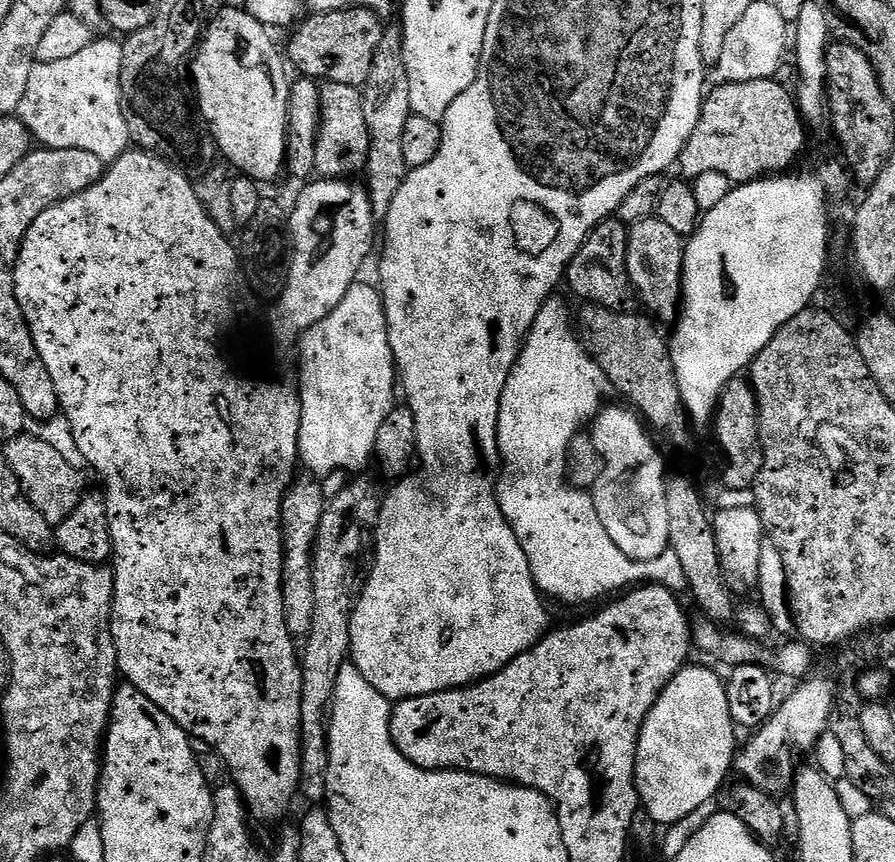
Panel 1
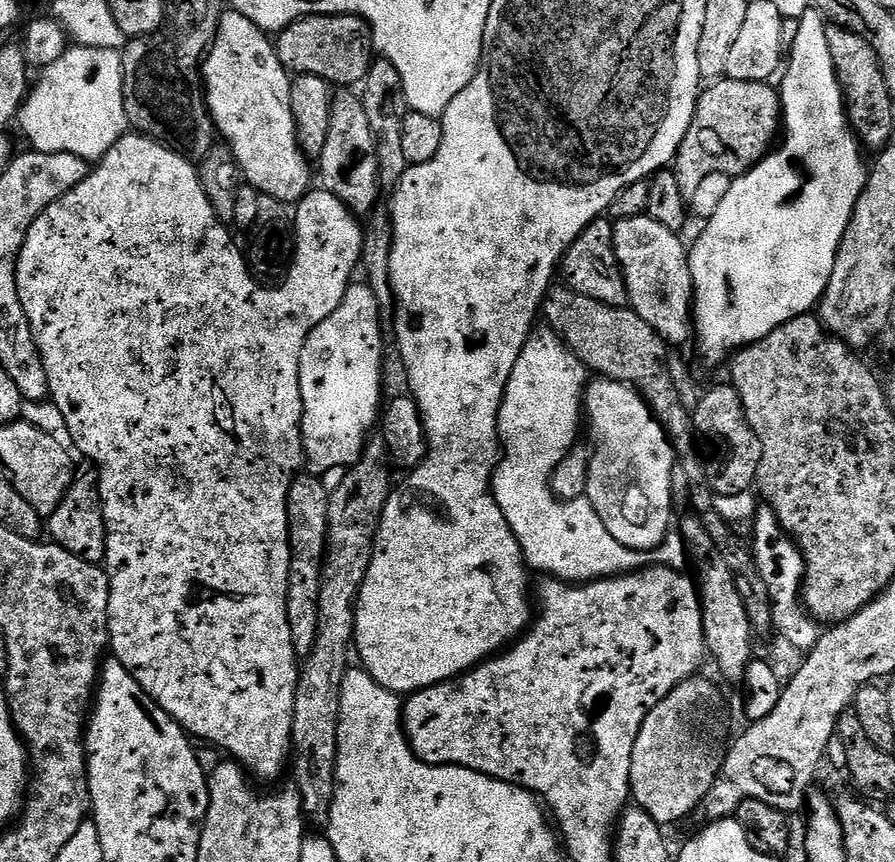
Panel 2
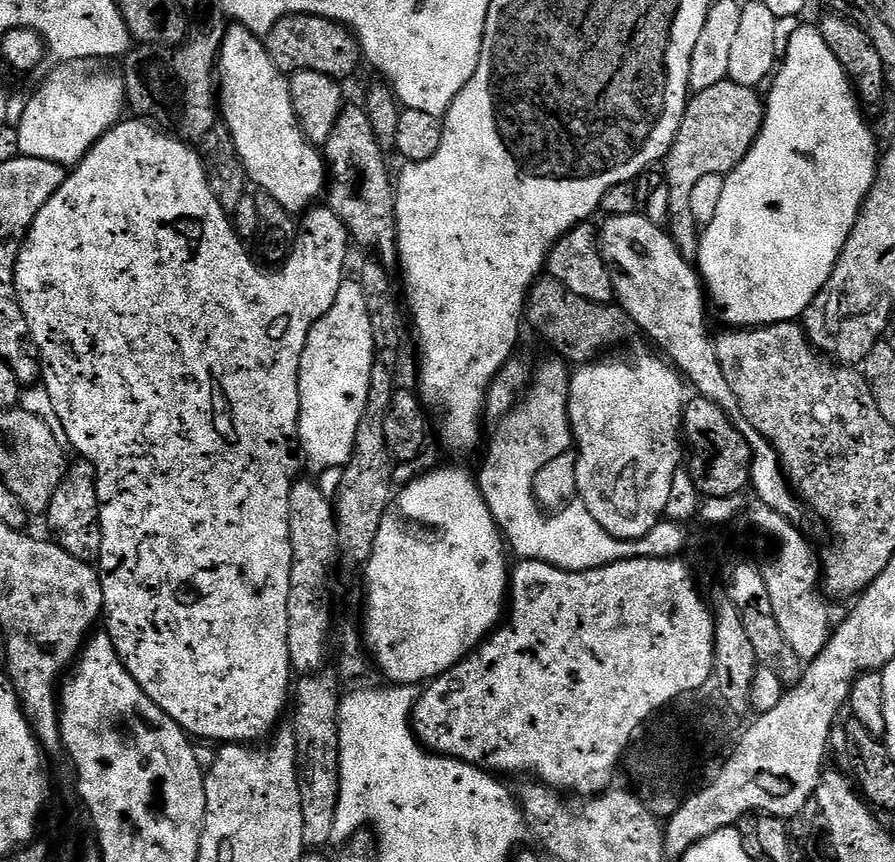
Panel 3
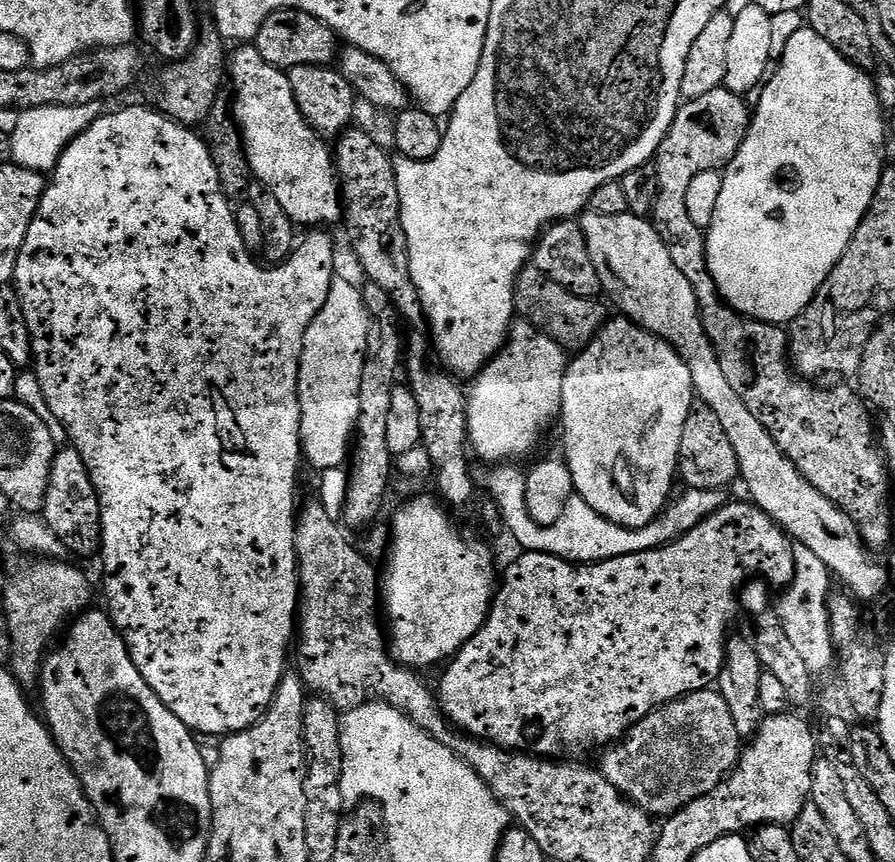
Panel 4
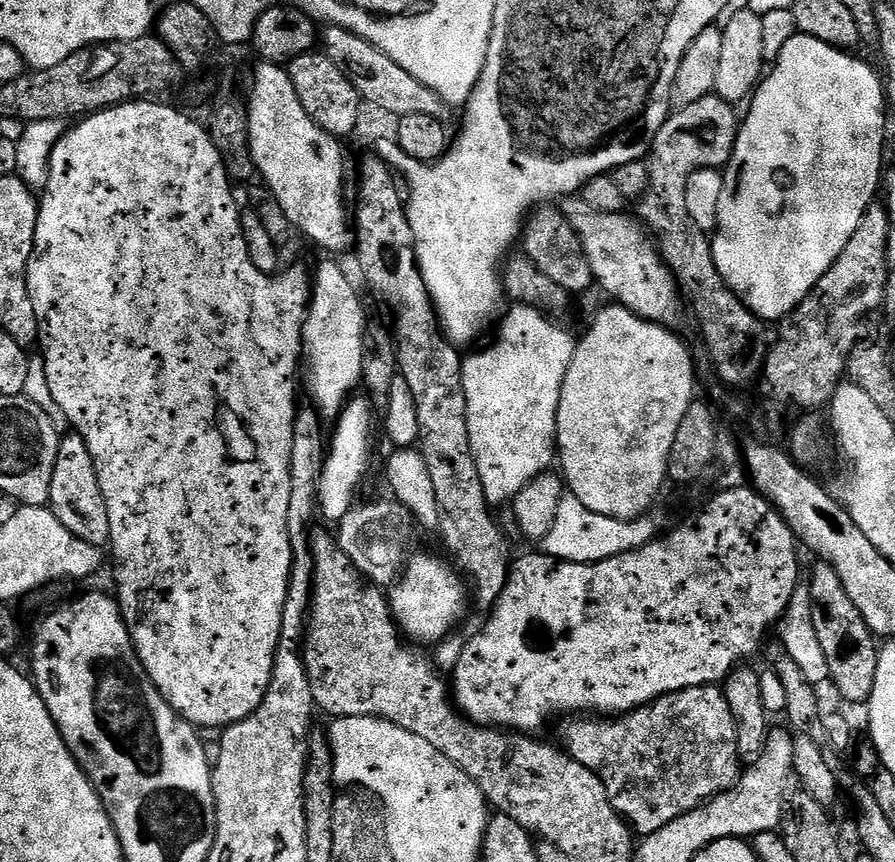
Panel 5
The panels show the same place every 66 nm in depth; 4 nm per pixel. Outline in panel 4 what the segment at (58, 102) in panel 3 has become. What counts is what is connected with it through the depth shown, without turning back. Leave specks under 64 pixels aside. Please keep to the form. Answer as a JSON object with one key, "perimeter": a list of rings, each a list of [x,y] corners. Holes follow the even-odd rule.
{"perimeter":[[[83,104],[76,107],[38,107],[23,109],[19,116],[10,142],[13,163],[22,165],[24,169],[32,169],[41,174],[55,171],[61,154],[74,137],[78,137],[100,115],[96,104]]]}

